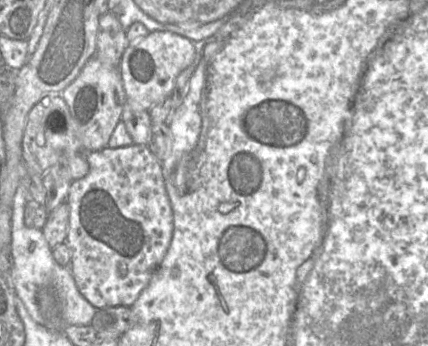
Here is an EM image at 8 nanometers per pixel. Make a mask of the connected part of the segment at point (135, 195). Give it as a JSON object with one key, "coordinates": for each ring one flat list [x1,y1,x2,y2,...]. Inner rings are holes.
{"coordinates":[[129,145,86,152,89,173,73,180,66,202,70,208,66,244,71,250,70,271,83,297,96,309,131,307,148,285,170,246,174,217,162,163,147,145]]}

